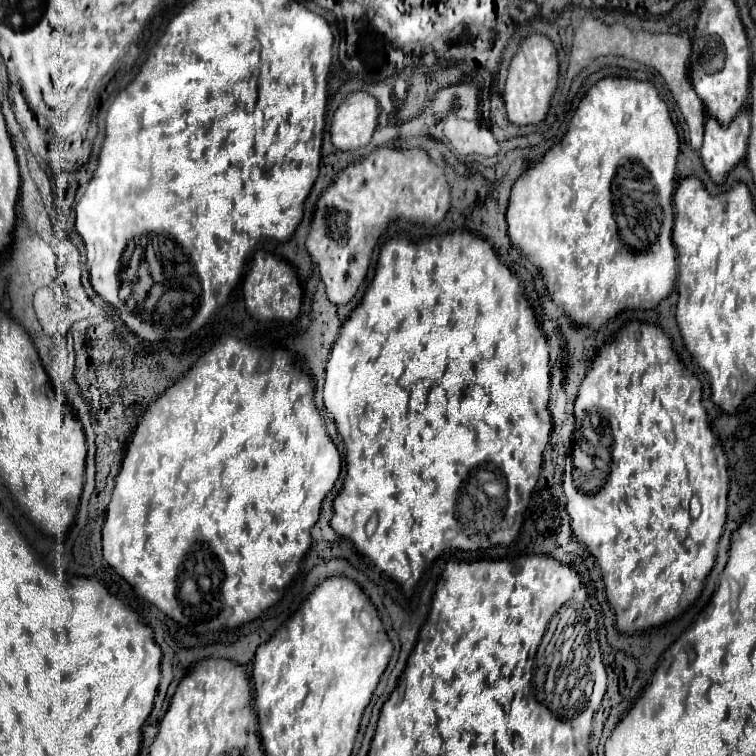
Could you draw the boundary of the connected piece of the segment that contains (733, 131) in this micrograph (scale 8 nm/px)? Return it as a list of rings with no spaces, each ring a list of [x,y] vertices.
[[[740,111],[736,119],[724,127],[716,123],[716,119],[706,121],[704,145],[700,149],[700,157],[712,181],[722,185],[728,173],[746,157],[750,137],[750,115],[748,111]]]

